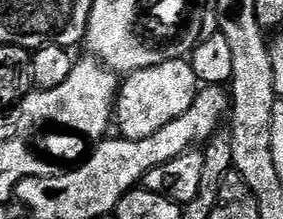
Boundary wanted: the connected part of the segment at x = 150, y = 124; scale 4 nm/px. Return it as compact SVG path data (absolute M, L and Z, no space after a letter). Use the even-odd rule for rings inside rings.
M187 59L162 62L161 65L125 75L116 94L114 124L120 128L120 136L125 140L150 138L158 134L162 126L174 122L178 114L186 114L197 91L198 81Z

